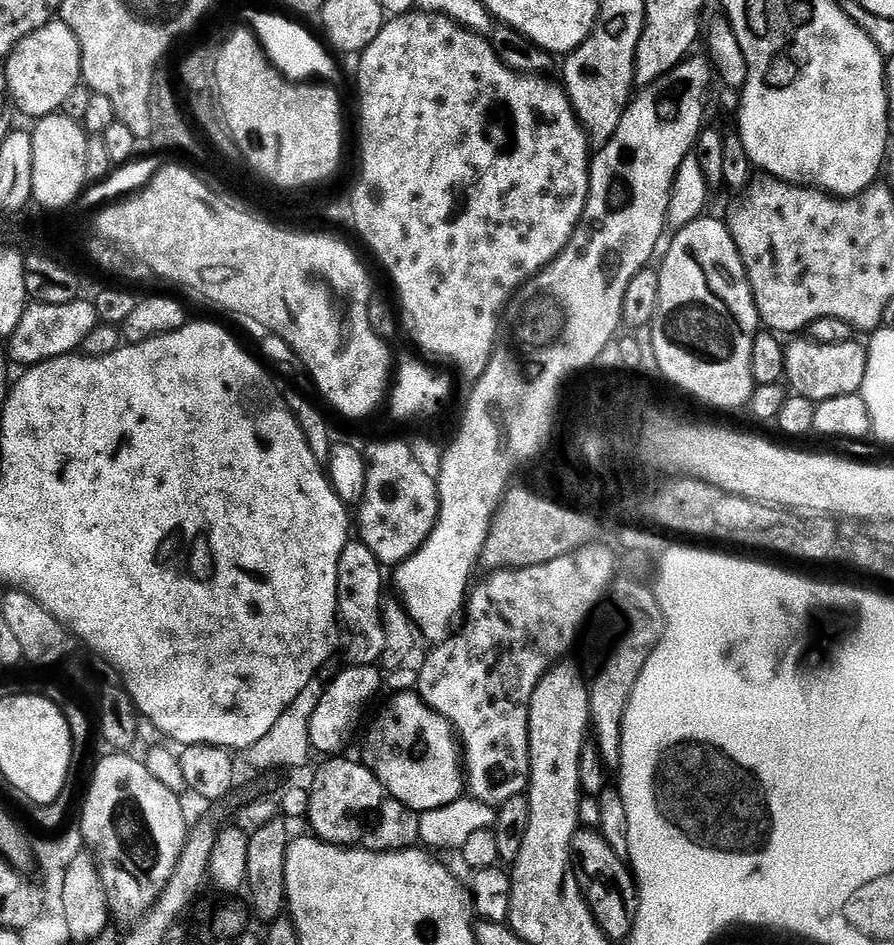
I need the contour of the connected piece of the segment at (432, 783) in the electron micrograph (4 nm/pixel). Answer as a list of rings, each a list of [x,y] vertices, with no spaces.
[[[415,691],[393,693],[371,724],[362,744],[361,763],[381,785],[385,793],[417,813],[440,808],[461,799],[466,780],[456,735],[448,720],[438,715]]]

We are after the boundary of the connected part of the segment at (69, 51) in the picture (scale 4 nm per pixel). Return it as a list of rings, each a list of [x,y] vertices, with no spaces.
[[[59,18],[49,20],[22,38],[22,42],[14,46],[3,64],[4,80],[8,83],[8,92],[17,110],[31,118],[57,115],[63,102],[82,80],[78,38],[74,38],[74,30],[70,30],[70,26],[66,26]]]

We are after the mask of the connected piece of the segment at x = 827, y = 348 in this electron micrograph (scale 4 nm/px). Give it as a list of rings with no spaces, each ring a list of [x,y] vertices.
[[[794,338],[790,344],[787,343],[784,349],[784,374],[785,374],[785,381],[790,384],[789,389],[797,396],[804,397],[808,399],[813,404],[820,403],[822,401],[828,401],[830,398],[838,398],[838,397],[848,397],[857,395],[860,391],[862,380],[865,378],[865,358],[867,356],[867,351],[865,345],[863,343],[858,344],[854,342],[854,340],[847,340],[847,341],[840,341],[834,344],[817,344],[816,341],[810,338],[803,338],[804,340],[796,340],[800,338]]]

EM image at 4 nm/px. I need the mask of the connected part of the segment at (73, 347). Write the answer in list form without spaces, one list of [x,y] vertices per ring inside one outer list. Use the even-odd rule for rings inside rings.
[[[77,298],[65,304],[29,303],[24,309],[18,326],[14,326],[14,334],[7,337],[6,355],[13,365],[31,366],[41,364],[54,358],[71,356],[83,349],[90,330],[96,328],[96,305],[91,299]]]

